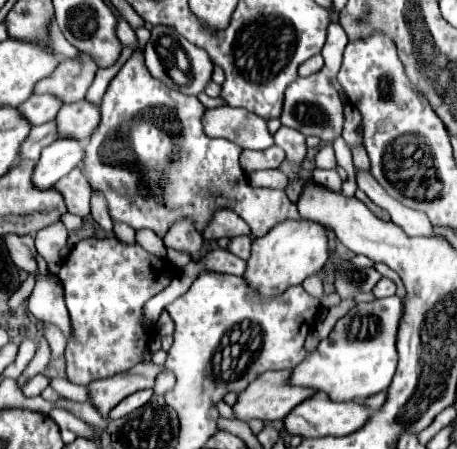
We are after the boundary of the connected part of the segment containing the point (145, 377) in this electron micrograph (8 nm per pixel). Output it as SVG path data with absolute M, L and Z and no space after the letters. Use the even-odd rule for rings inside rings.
M138 363L128 373L118 373L116 377L92 381L88 385L90 403L104 419L108 419L112 407L118 405L124 397L140 389L154 387L154 379L160 371L164 371L164 367L156 367L154 363Z

